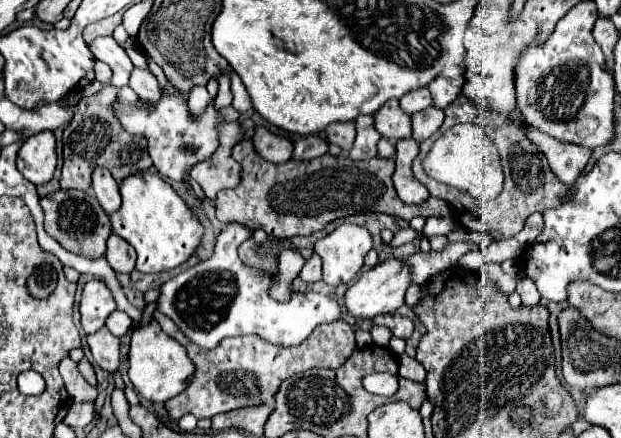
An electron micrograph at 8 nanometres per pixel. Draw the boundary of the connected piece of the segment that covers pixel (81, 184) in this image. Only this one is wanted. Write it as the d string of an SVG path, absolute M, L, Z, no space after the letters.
M106 86L88 100L80 100L76 106L76 116L64 130L64 166L60 178L62 190L78 188L90 192L90 174L96 166L106 166L116 182L122 182L122 178L134 172L144 172L152 166L152 158L148 156L148 140L144 140L144 136L132 136L130 132L124 132L116 120L116 112L112 112L116 94L118 88Z

